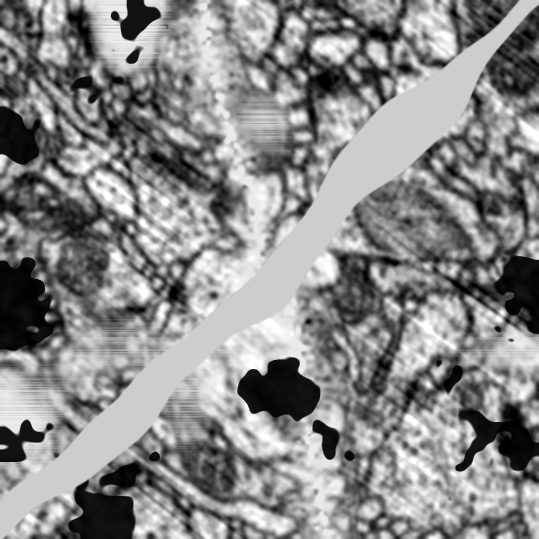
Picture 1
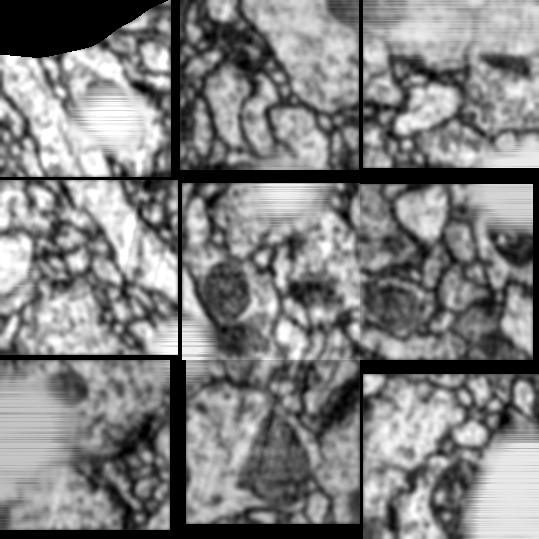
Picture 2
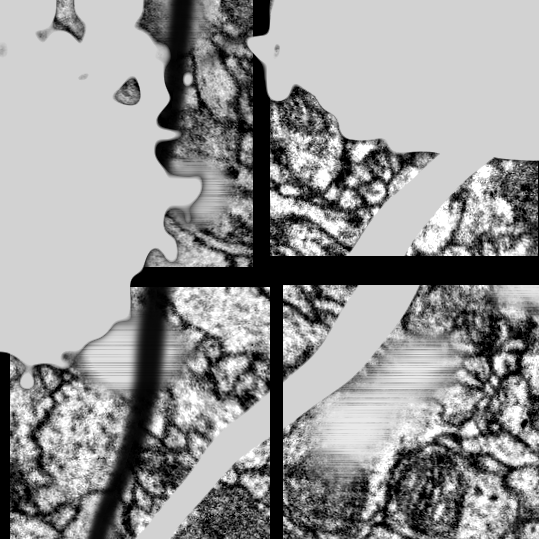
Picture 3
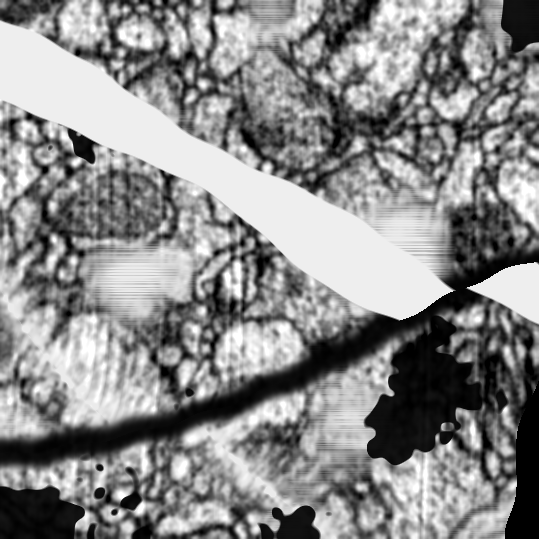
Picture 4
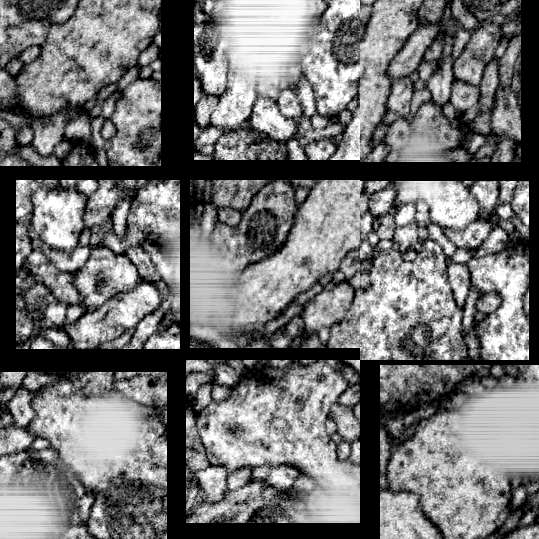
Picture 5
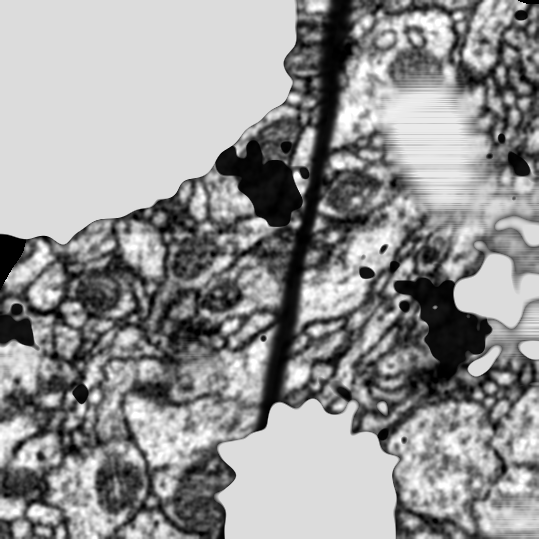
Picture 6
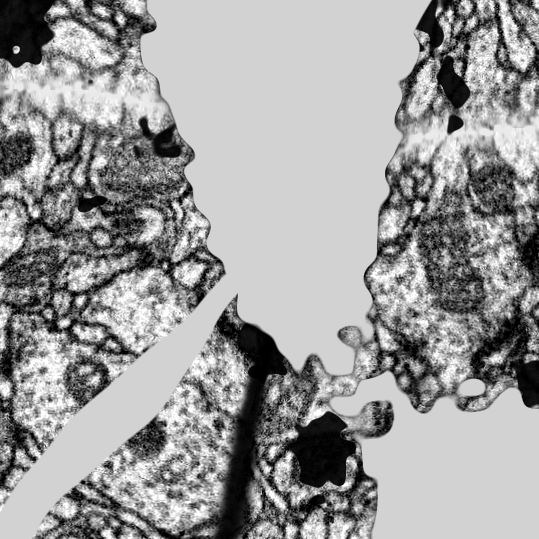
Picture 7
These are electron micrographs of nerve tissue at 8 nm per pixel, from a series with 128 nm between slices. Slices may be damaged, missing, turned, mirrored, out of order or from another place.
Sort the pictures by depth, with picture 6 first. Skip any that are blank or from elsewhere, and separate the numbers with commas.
6, 3, 5, 2, 7, 4, 1

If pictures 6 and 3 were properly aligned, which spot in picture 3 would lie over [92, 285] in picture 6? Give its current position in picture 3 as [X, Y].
[493, 324]

